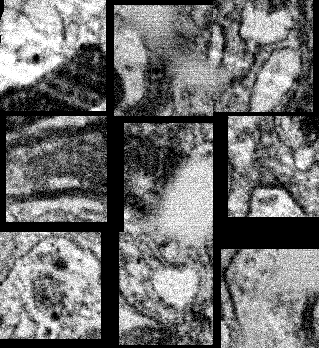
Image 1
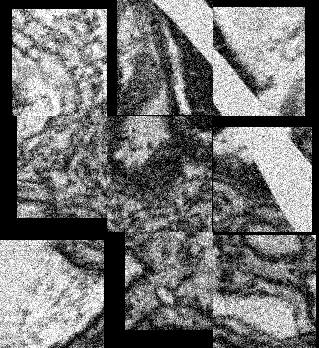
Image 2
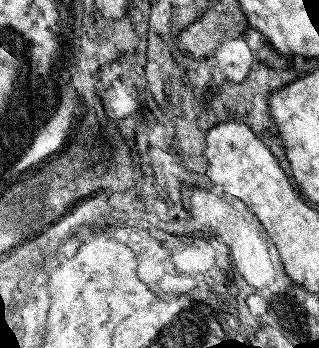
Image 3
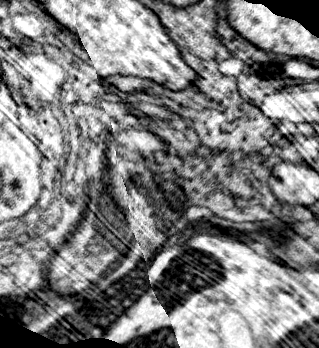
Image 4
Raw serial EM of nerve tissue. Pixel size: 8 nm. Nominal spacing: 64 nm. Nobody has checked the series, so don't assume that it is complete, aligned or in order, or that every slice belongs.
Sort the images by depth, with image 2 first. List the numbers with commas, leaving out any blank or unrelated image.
2, 4, 1, 3

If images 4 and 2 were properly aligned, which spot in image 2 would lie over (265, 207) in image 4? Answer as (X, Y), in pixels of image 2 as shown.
(238, 202)

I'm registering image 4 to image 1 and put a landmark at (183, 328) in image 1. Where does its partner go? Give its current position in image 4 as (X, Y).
(3, 55)

